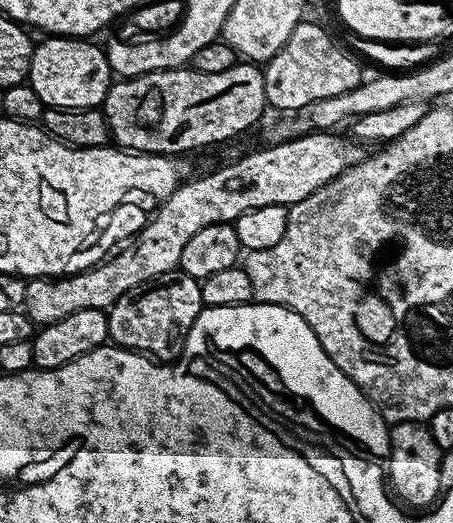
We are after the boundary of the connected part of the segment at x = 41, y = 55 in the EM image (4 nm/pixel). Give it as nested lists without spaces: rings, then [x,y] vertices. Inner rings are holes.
[[[68,35],[42,39],[45,40],[34,46],[27,80],[29,87],[39,93],[39,101],[43,101],[46,107],[100,108],[115,79],[104,46],[96,47],[88,38]]]

